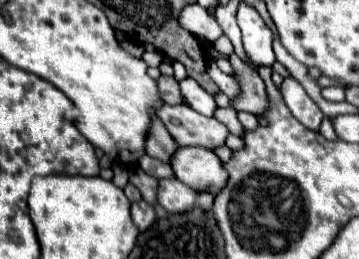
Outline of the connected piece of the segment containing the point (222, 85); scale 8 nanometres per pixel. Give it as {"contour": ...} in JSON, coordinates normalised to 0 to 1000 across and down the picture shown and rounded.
{"contour":[[[596,236],[579,243],[579,290],[641,382],[655,382],[666,367],[669,336],[663,317],[646,293],[610,270]]]}

